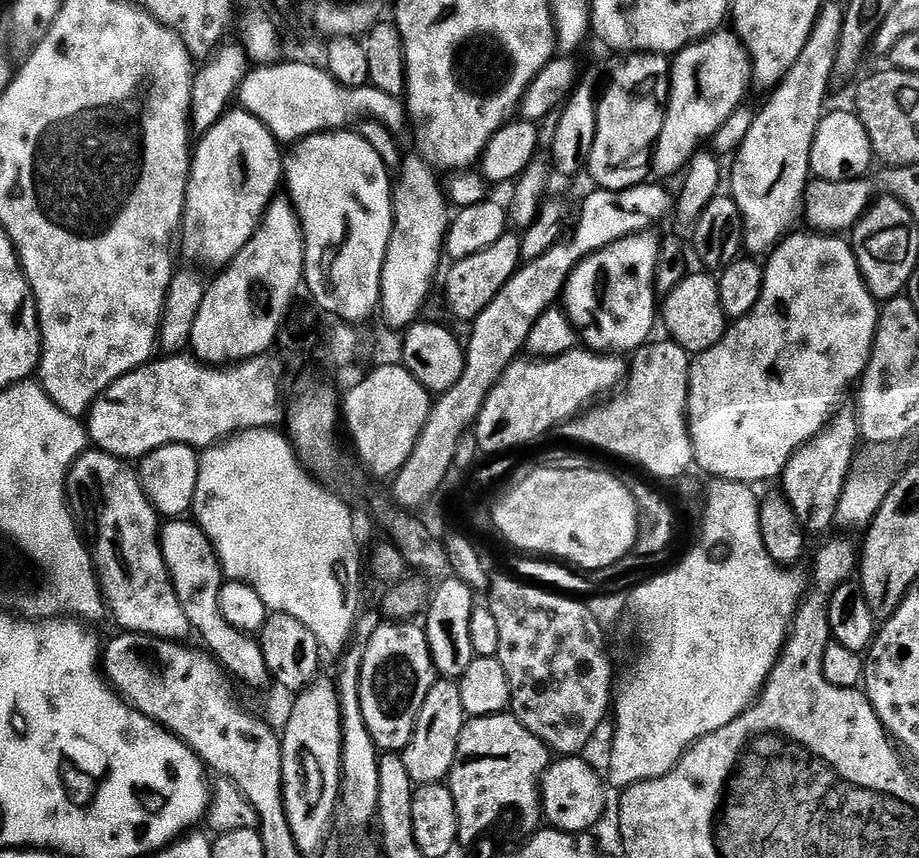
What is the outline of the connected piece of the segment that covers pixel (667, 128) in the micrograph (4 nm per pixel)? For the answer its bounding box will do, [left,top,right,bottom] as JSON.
[650,30,753,176]

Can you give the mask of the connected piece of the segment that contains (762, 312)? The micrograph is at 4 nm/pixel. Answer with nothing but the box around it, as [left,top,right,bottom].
[688,230,880,486]

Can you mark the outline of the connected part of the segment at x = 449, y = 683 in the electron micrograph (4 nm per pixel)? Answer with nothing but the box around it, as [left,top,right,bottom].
[403,679,466,786]

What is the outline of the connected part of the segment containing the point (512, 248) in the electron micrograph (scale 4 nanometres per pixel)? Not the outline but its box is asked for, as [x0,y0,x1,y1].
[444,230,522,322]

